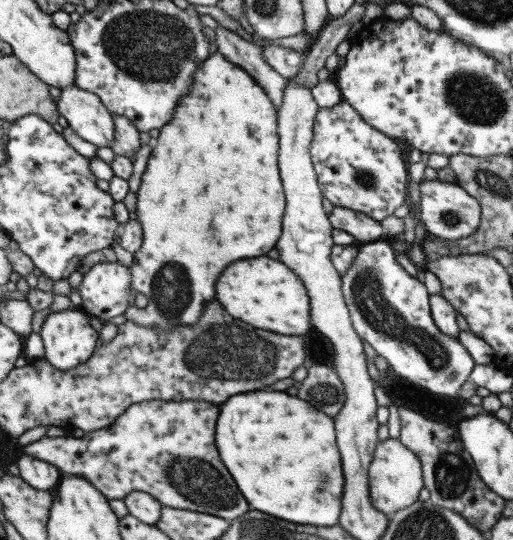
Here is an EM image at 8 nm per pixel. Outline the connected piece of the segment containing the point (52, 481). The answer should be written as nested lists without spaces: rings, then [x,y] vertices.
[[[23,455],[17,466],[20,478],[37,490],[55,490],[63,478],[57,467],[29,455]]]

